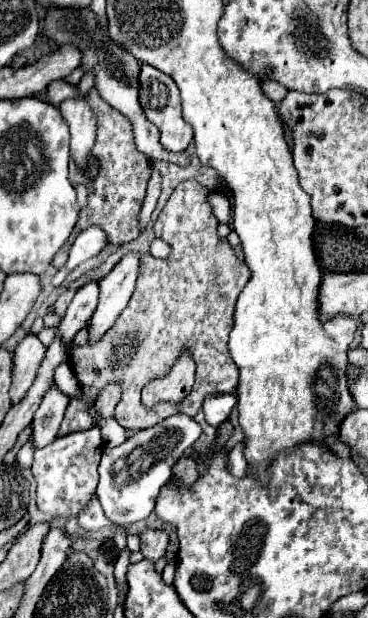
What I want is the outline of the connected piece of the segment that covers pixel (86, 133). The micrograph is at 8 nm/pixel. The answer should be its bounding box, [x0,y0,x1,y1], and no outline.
[60,74,98,170]

